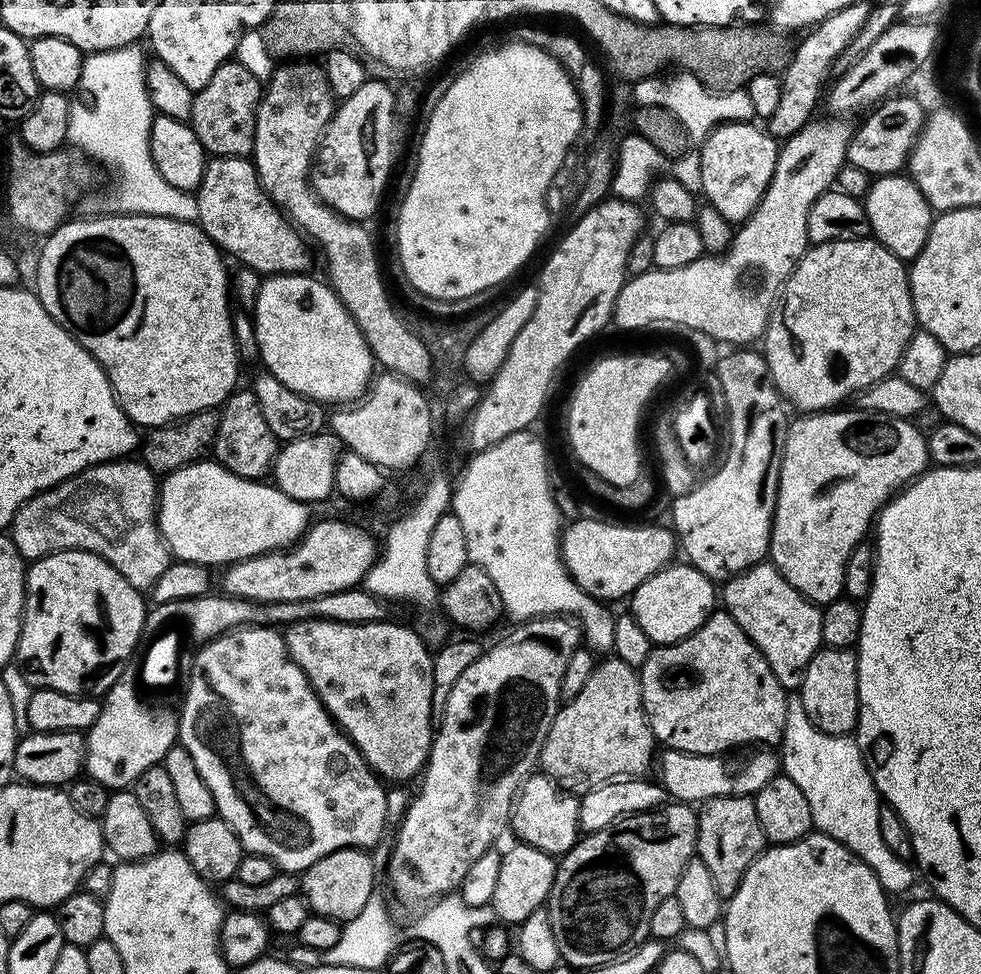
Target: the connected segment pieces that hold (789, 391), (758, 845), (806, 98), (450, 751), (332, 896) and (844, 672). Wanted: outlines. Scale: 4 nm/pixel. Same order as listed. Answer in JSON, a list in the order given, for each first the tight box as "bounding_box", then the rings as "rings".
[{"bounding_box":[762,238,918,414],"rings":[[[865,238],[863,240],[835,240],[825,244],[813,244],[805,251],[804,256],[796,264],[788,280],[782,289],[782,299],[778,304],[778,311],[768,322],[768,329],[764,331],[762,337],[762,351],[764,361],[768,363],[768,373],[772,376],[772,381],[776,383],[776,389],[780,391],[781,397],[789,405],[792,404],[800,414],[811,414],[813,412],[826,412],[836,410],[841,407],[843,400],[855,397],[857,394],[869,388],[871,384],[877,384],[882,378],[893,375],[900,367],[900,359],[910,342],[910,338],[918,331],[914,306],[912,305],[912,295],[908,285],[908,268],[905,261],[898,259],[891,250],[882,246],[875,238]]]},{"bounding_box":[696,796,764,898],"rings":[[[715,796],[698,808],[698,838],[696,856],[706,862],[706,870],[714,877],[714,890],[727,898],[738,890],[746,870],[764,851],[764,831],[758,822],[756,801],[751,796]]]},{"bounding_box":[766,2,869,138],"rings":[[[861,2],[848,5],[832,16],[826,17],[807,33],[809,36],[797,48],[795,45],[788,67],[782,73],[781,101],[778,102],[778,108],[774,110],[772,116],[766,120],[766,128],[771,135],[777,138],[792,136],[798,130],[805,128],[817,115],[816,103],[819,100],[821,103],[822,93],[830,80],[828,75],[833,75],[836,59],[844,53],[846,46],[850,46],[852,39],[862,30],[862,24],[866,22],[869,11],[869,5],[866,6]]]},{"bounding_box":[388,616,582,908],"rings":[[[545,616],[526,620],[513,628],[516,629],[505,640],[500,640],[493,648],[489,647],[485,650],[478,658],[478,662],[474,662],[474,666],[466,669],[462,678],[458,678],[458,682],[454,682],[454,690],[450,690],[450,698],[446,698],[446,706],[443,712],[439,713],[438,727],[432,737],[432,749],[428,755],[428,763],[424,765],[422,775],[418,780],[420,789],[414,792],[414,795],[409,799],[408,808],[404,811],[403,818],[398,822],[397,828],[400,829],[396,832],[396,841],[392,844],[392,857],[388,860],[388,884],[392,887],[397,902],[404,908],[416,908],[419,904],[424,903],[427,905],[437,898],[444,898],[455,893],[461,887],[470,866],[473,866],[474,862],[478,861],[478,858],[485,851],[496,844],[495,840],[503,834],[504,828],[506,832],[510,824],[512,806],[518,795],[518,789],[529,776],[533,775],[534,769],[537,767],[540,751],[546,742],[546,734],[550,730],[552,719],[556,716],[558,705],[562,700],[560,687],[562,686],[562,678],[566,674],[566,666],[581,643],[582,633],[580,625],[575,620],[562,616]]]},{"bounding_box":[299,848,376,922],"rings":[[[343,848],[326,858],[318,858],[314,866],[304,869],[299,877],[299,895],[315,915],[347,922],[363,913],[366,902],[373,899],[372,887],[376,884],[376,868],[363,848]]]},{"bounding_box":[798,647,860,736],"rings":[[[821,647],[810,658],[798,694],[810,722],[818,730],[831,736],[846,736],[856,731],[860,699],[858,698],[858,662],[852,648]]]}]

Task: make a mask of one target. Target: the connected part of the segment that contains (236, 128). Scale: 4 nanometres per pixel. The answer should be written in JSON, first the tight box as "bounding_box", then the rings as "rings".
{"bounding_box":[190,58,262,157],"rings":[[[235,58],[214,70],[214,78],[194,93],[190,121],[196,140],[209,157],[252,156],[256,141],[256,111],[260,105],[262,81]]]}

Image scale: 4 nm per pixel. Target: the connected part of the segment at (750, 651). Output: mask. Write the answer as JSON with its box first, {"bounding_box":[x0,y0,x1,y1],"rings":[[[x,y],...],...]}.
{"bounding_box":[638,610,789,756],"rings":[[[726,610],[713,611],[704,625],[694,630],[694,634],[673,644],[653,647],[650,658],[646,658],[638,675],[648,725],[653,736],[665,749],[720,756],[743,744],[776,746],[784,739],[789,693],[780,685],[778,678],[774,678],[770,662],[766,662],[758,646],[750,642],[742,626],[738,626],[738,622],[734,622],[734,618]]]}

